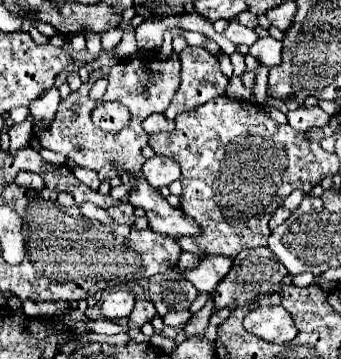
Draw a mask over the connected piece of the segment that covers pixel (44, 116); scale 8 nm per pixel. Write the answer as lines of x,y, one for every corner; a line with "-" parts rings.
51,87
47,93
43,93
43,97
35,99
35,103
29,105
31,115
33,115
33,127
49,127
51,121
55,119
57,107
59,107
59,91
55,87

